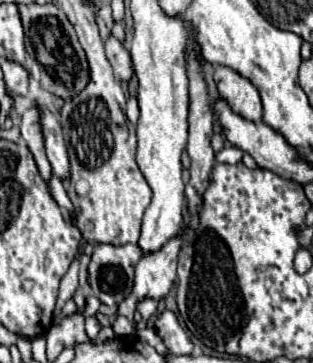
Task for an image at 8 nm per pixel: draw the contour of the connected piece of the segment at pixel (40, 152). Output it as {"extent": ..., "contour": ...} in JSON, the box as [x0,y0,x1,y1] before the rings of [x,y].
{"extent":[21,104,53,182],"contour":[[[37,104],[29,106],[23,112],[23,116],[21,116],[21,136],[27,142],[29,150],[33,152],[43,180],[49,182],[53,170],[51,170],[51,164],[45,156],[45,142],[43,142],[43,132],[39,130],[39,108],[37,108]]]}

